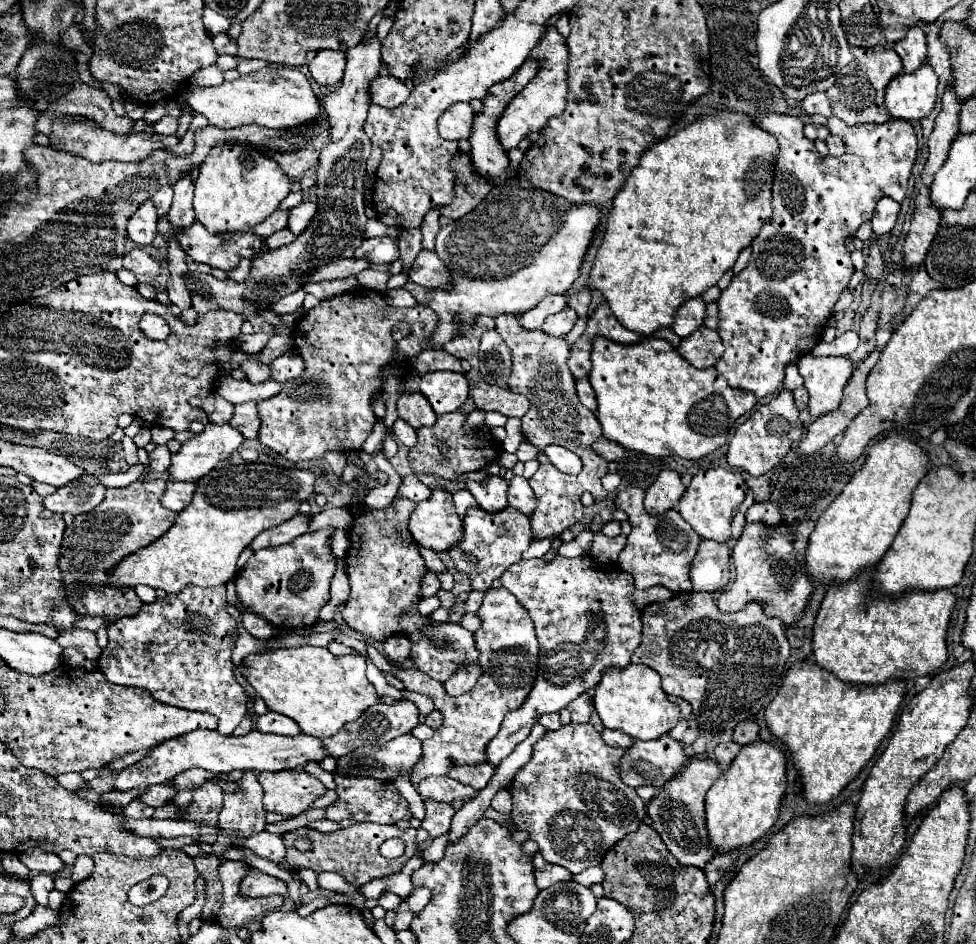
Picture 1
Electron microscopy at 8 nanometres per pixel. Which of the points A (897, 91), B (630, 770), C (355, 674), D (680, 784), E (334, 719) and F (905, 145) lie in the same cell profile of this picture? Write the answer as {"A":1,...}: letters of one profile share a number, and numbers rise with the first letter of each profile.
{"A":1,"B":2,"C":3,"D":4,"E":3,"F":5}

